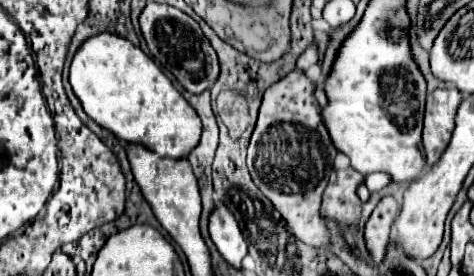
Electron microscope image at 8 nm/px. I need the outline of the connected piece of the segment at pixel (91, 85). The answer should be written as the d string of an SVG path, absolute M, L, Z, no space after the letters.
M114 33L88 37L70 65L70 85L84 111L120 141L142 143L160 157L186 157L200 141L202 123L160 67L128 39Z

